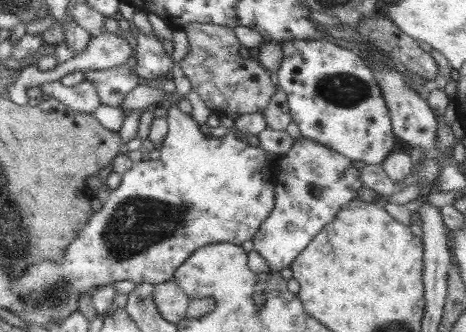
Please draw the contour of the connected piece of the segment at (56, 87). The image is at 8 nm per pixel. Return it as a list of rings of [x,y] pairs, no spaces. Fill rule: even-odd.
[[[85,80],[74,87],[66,87],[62,81],[42,83],[41,89],[48,97],[54,97],[81,113],[95,114],[103,105],[95,83]]]

